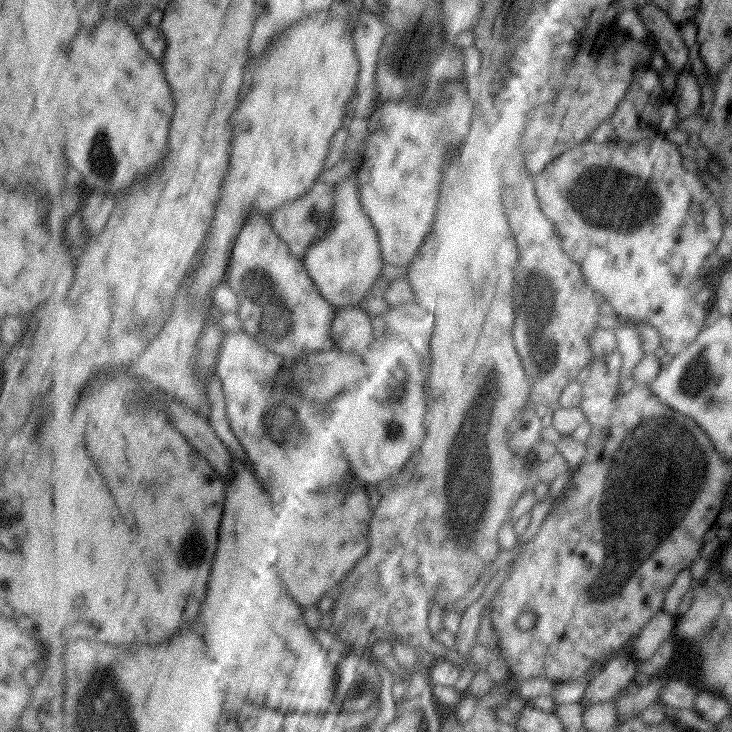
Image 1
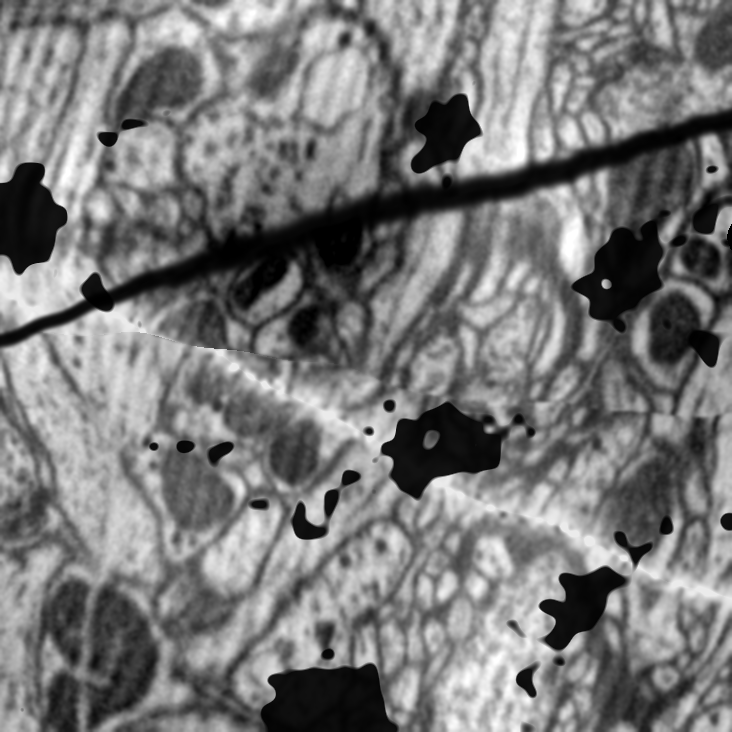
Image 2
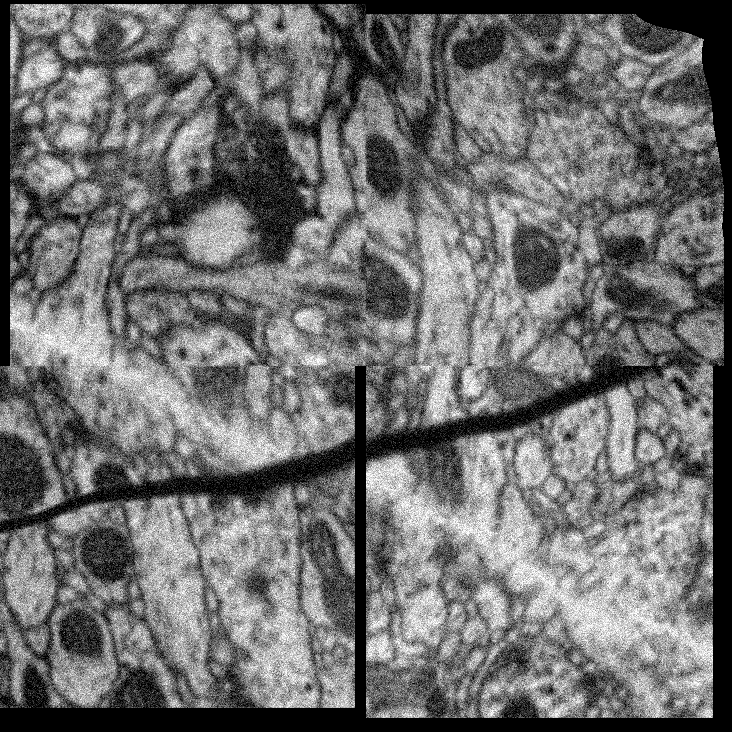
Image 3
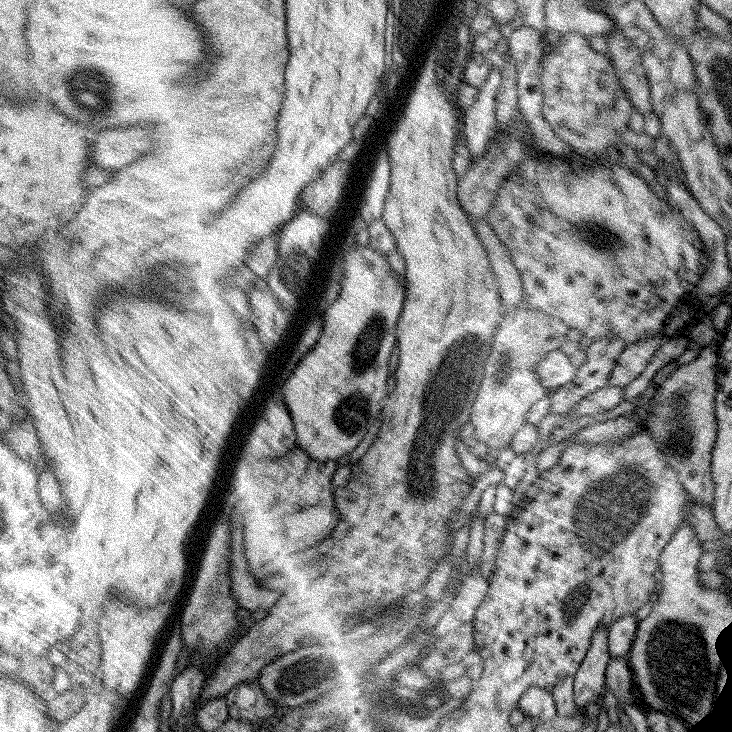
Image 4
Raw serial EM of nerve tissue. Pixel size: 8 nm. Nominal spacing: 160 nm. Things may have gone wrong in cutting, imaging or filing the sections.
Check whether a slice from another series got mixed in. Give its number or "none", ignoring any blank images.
3

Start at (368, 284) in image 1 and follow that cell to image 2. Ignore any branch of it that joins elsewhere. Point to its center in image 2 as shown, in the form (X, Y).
(294, 212)

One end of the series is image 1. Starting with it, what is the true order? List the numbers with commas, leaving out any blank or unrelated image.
1, 4, 2

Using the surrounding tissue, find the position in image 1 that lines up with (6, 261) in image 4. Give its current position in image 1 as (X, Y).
(5, 325)

